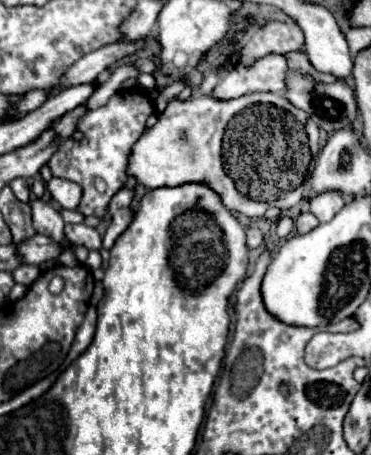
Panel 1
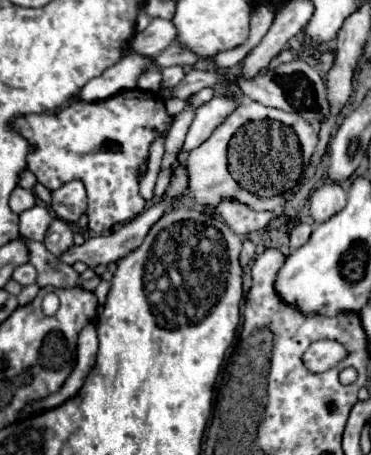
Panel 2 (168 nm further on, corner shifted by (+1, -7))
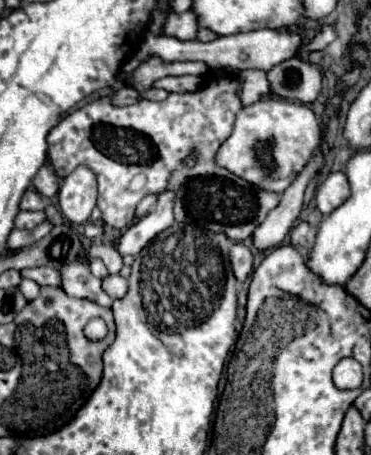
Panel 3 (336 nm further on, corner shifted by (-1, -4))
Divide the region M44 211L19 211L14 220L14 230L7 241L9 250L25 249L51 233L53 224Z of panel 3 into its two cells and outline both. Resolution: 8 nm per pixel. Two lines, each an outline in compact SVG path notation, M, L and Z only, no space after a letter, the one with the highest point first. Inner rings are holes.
M19 211L14 220L14 229L27 229L38 227L46 220L47 215L44 211Z
M46 219L41 224L38 224L38 227L32 228L32 230L14 229L10 232L7 248L13 251L28 248L37 240L47 237L52 228L53 224Z

